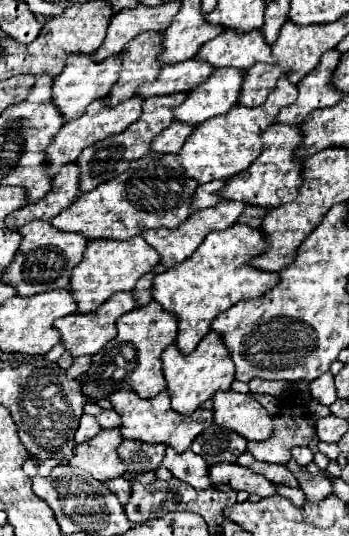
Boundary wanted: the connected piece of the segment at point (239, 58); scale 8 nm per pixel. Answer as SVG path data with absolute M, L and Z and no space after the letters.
M262 28L250 32L224 30L220 36L210 40L196 54L198 60L206 60L216 68L234 66L240 70L250 68L256 62L272 62L272 48L266 42Z

